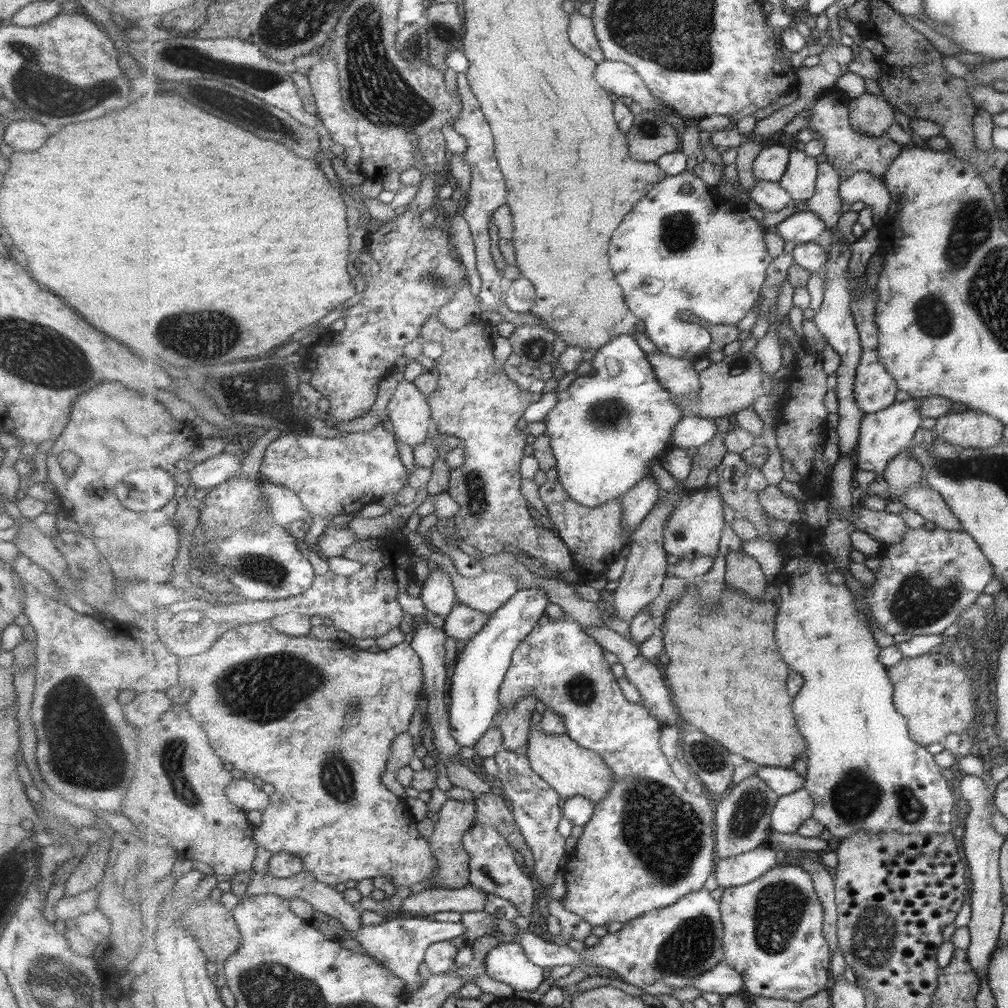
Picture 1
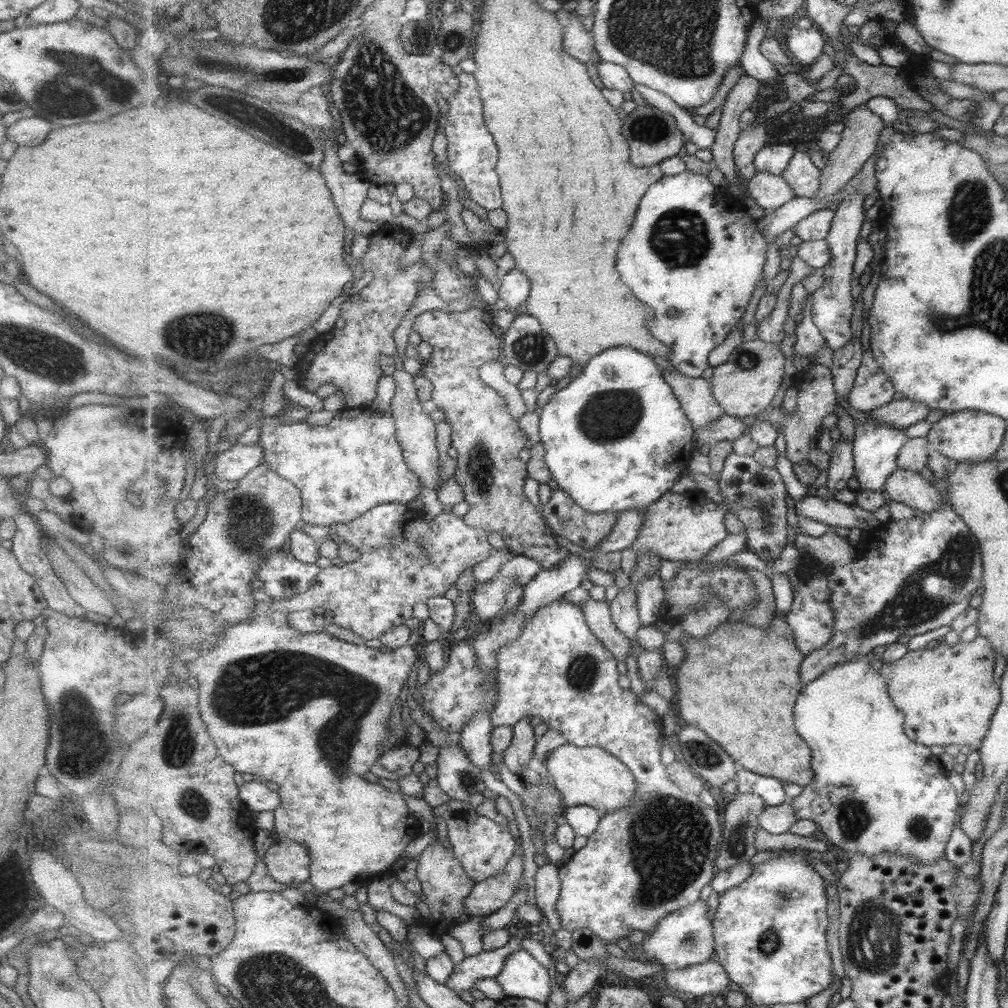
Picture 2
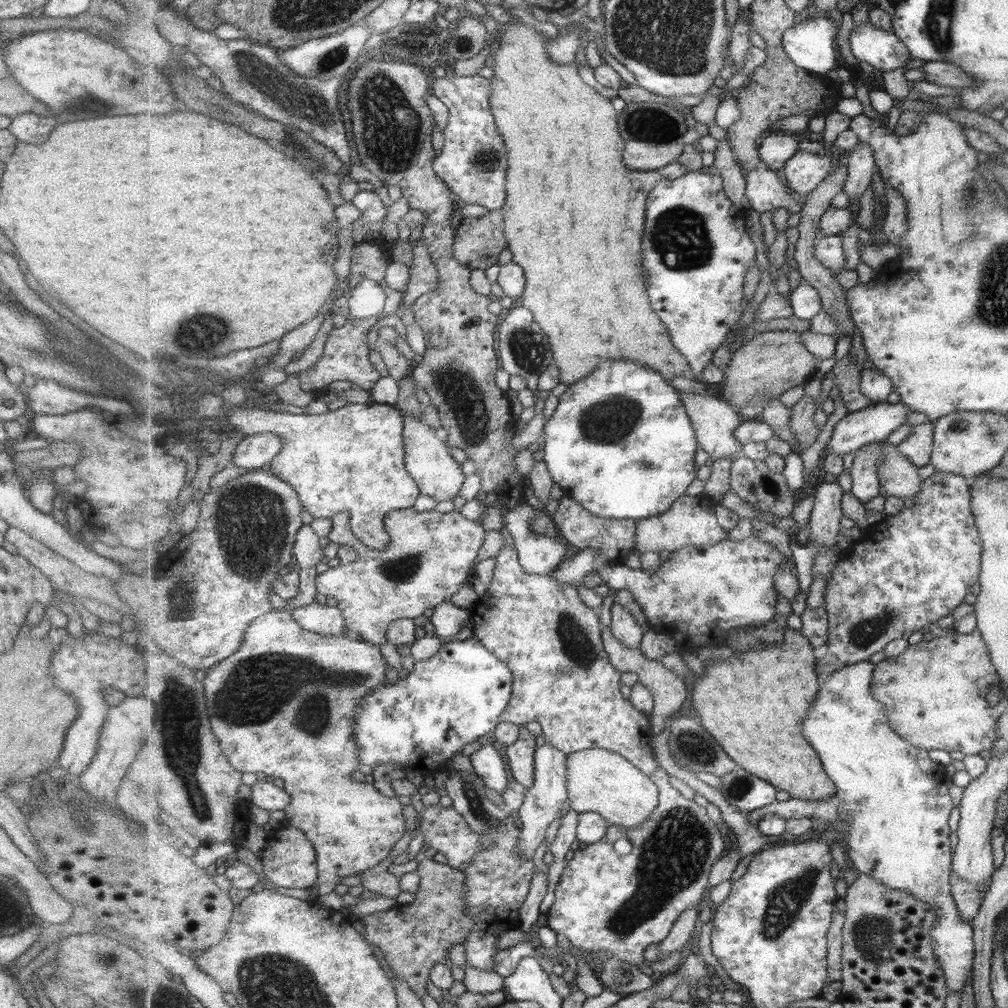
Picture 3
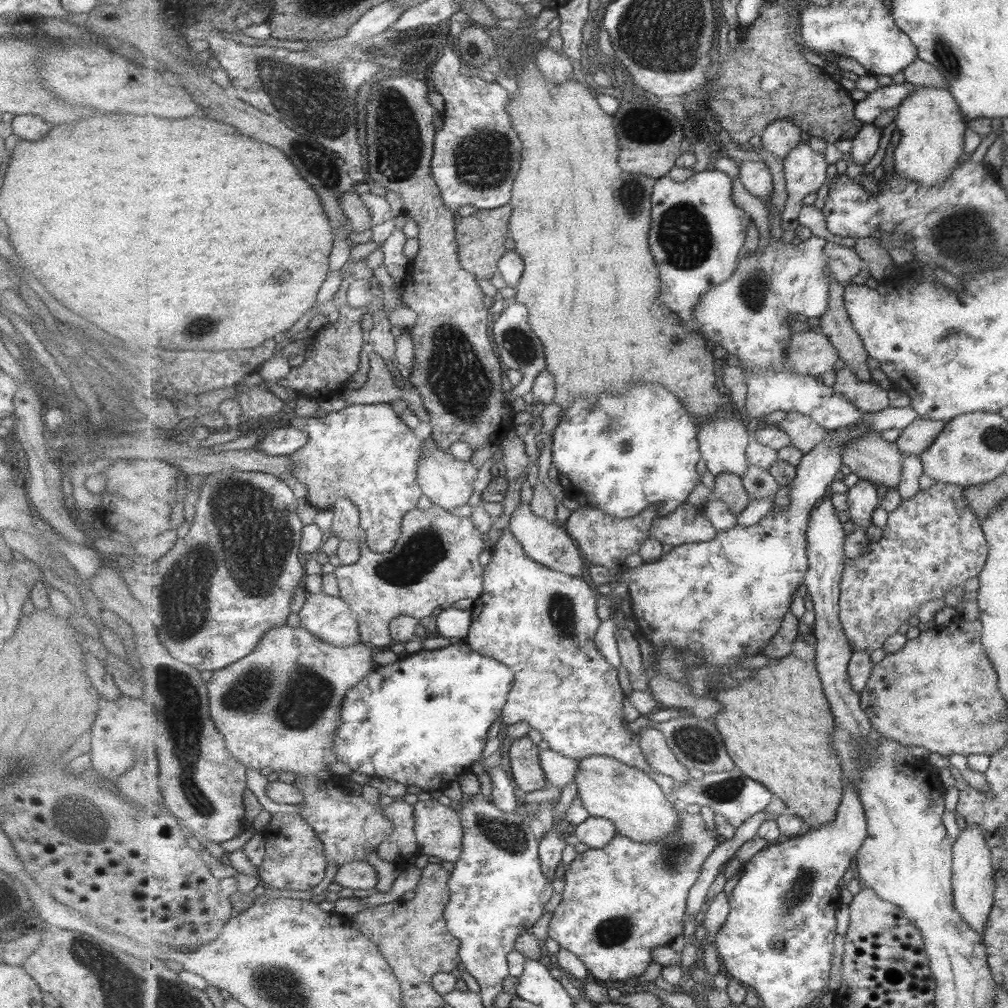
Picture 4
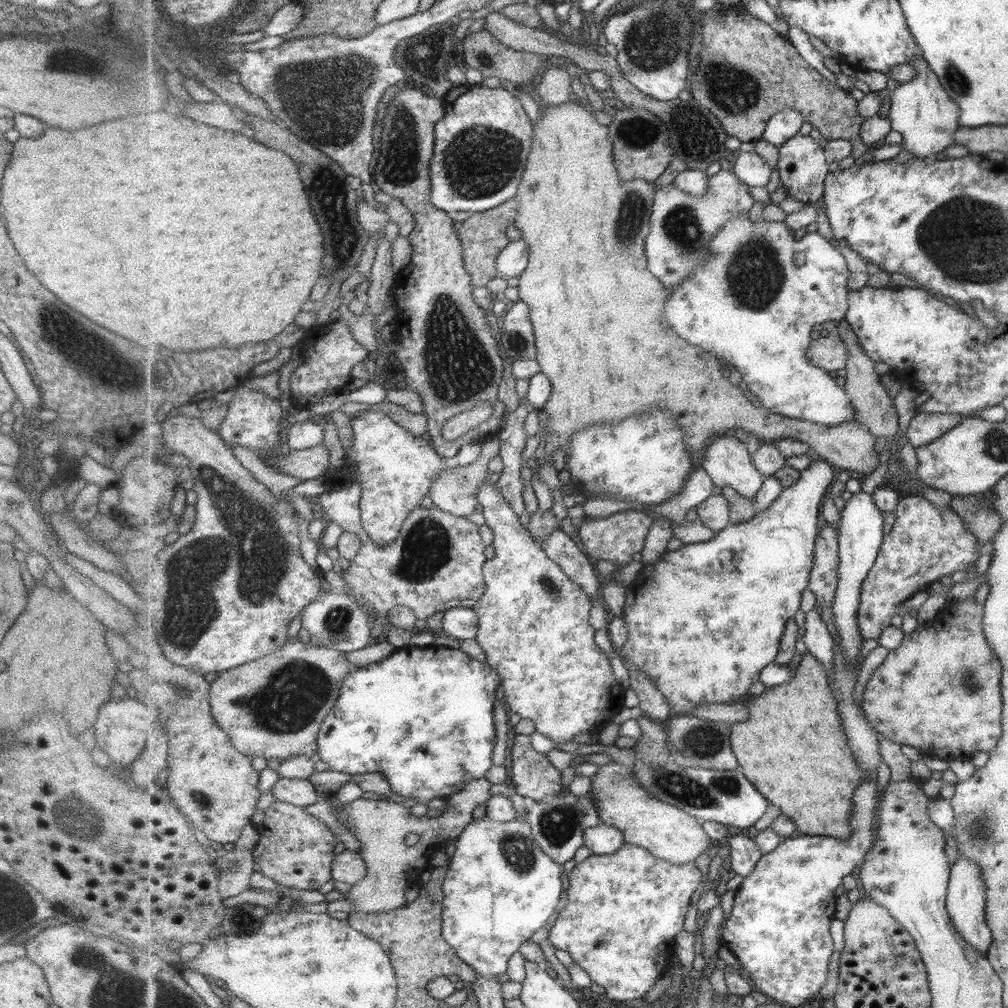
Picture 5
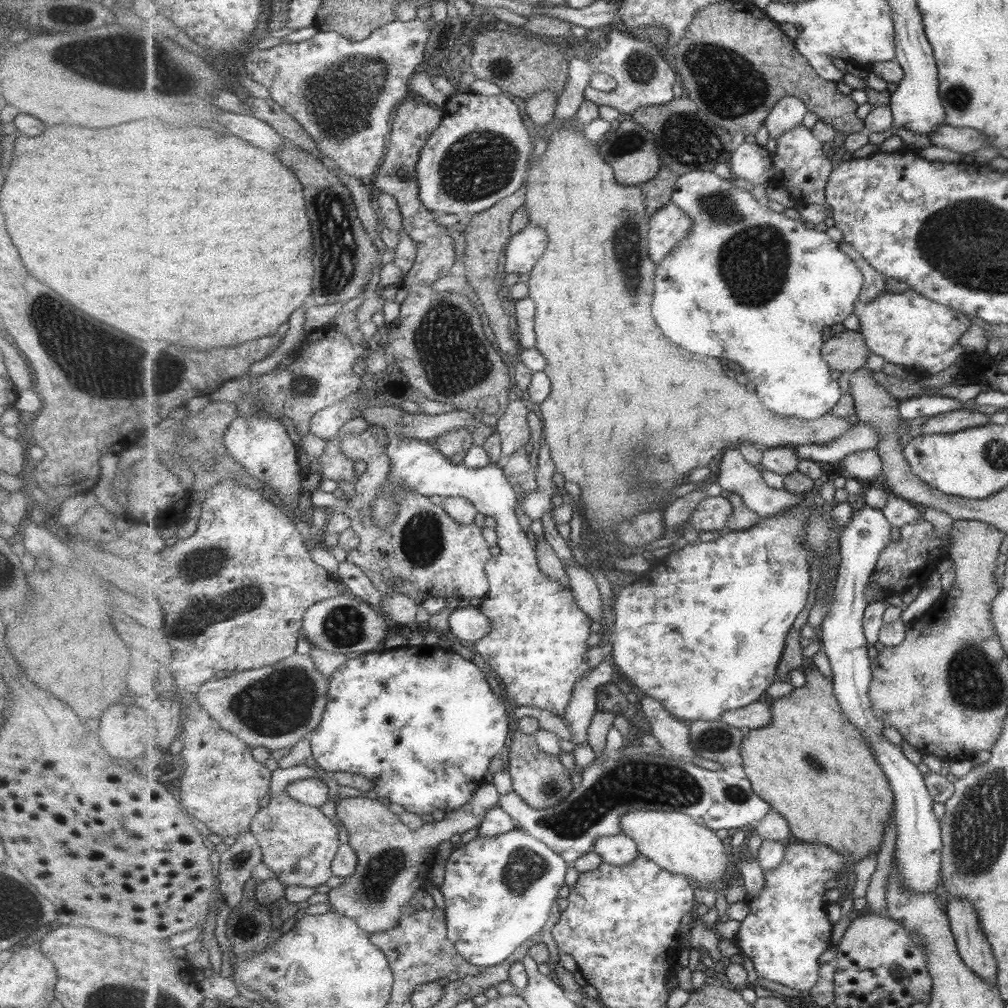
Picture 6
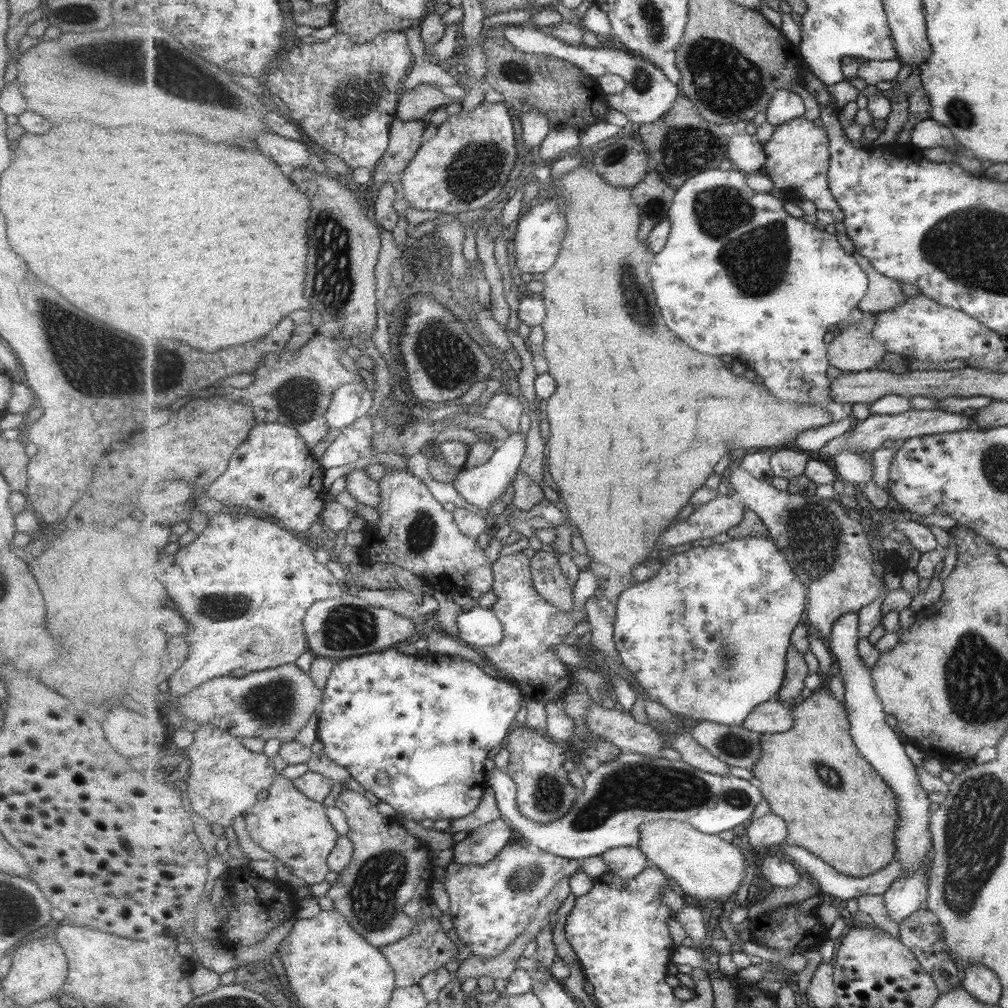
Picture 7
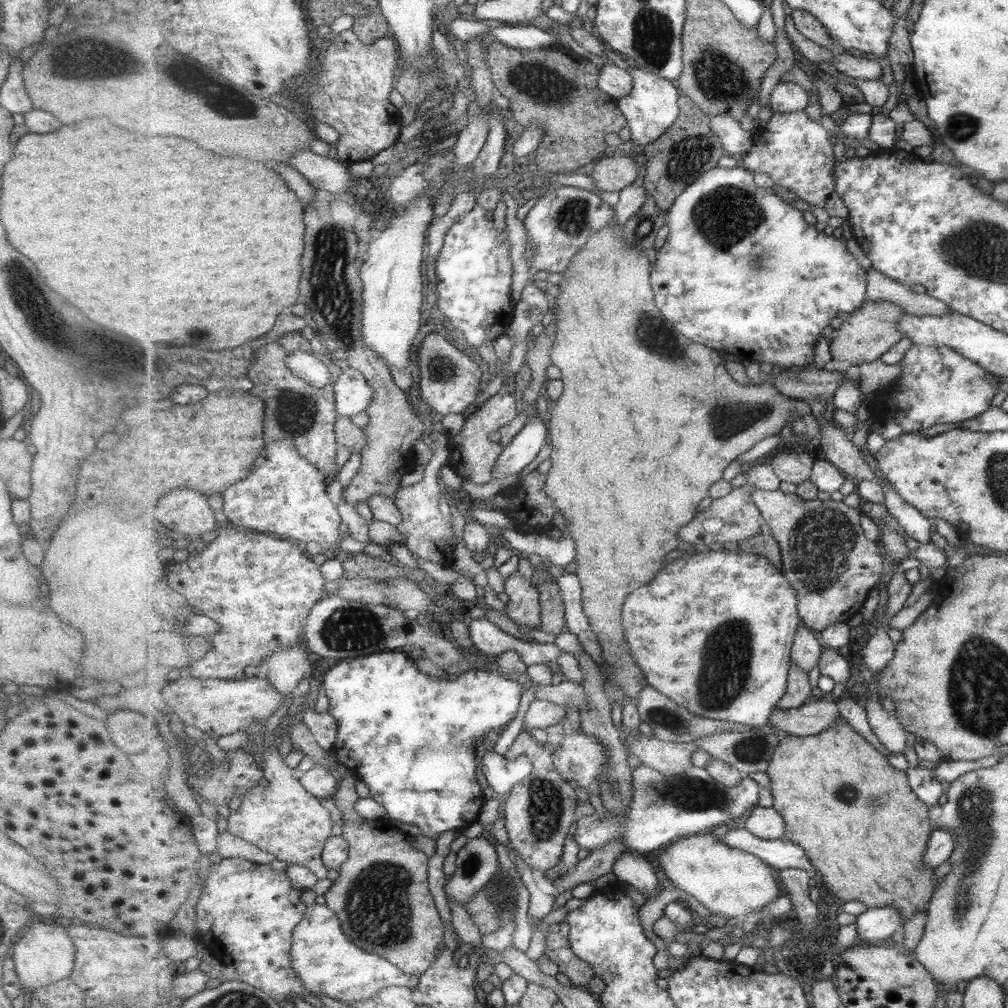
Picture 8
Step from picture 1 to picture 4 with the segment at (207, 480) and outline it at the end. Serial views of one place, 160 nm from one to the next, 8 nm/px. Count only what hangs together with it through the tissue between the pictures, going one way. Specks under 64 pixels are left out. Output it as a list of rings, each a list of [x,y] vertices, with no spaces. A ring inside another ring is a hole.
[[[283,426],[269,431],[256,447],[271,456],[285,456],[303,448],[308,440],[309,435],[304,430]]]

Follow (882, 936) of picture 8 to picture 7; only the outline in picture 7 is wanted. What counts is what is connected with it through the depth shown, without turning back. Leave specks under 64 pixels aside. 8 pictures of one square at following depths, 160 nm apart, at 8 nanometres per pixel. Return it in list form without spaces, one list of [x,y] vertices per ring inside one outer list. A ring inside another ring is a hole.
[[[847,613],[840,616],[832,626],[829,647],[836,658],[837,674],[844,682],[845,709],[851,721],[850,732],[857,748],[867,758],[896,792],[901,820],[896,828],[896,858],[902,864],[902,875],[895,879],[885,892],[888,913],[901,924],[905,918],[924,908],[930,891],[930,875],[926,873],[928,856],[934,852],[934,840],[927,834],[932,818],[928,792],[923,788],[918,767],[905,752],[904,741],[887,724],[887,714],[873,684],[869,670],[859,654],[859,614]]]

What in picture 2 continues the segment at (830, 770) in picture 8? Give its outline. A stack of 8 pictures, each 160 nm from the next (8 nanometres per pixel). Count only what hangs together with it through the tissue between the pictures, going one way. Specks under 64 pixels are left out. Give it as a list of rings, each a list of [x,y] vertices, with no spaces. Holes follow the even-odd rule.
[[[777,609],[774,617],[771,619],[768,627],[757,627],[750,625],[745,621],[733,621],[723,623],[718,626],[711,634],[701,638],[695,638],[690,634],[685,633],[678,641],[686,651],[684,661],[672,669],[678,690],[678,704],[681,718],[691,726],[697,726],[704,730],[706,734],[715,740],[721,747],[731,756],[739,765],[751,772],[761,773],[765,776],[774,776],[786,783],[792,782],[801,785],[803,788],[808,787],[815,778],[816,772],[812,769],[813,752],[806,744],[805,740],[797,732],[796,727],[796,706],[799,700],[799,695],[802,694],[805,687],[801,687],[801,670],[800,666],[805,660],[803,653],[797,648],[796,640],[791,628],[791,625],[786,619],[786,613]]]

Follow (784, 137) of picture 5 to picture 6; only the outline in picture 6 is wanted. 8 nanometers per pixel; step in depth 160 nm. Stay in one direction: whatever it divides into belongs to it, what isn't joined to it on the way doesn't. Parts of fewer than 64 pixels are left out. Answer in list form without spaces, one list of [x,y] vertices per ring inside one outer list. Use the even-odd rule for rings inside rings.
[[[787,95],[782,98],[766,120],[765,126],[769,136],[777,140],[793,128],[800,126],[805,114],[809,112],[806,105],[803,100],[794,96]]]

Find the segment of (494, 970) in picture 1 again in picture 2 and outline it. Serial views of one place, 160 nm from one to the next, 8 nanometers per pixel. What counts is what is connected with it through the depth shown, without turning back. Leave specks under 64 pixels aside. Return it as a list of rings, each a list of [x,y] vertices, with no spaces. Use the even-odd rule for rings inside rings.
[[[521,948],[505,959],[503,972],[496,979],[507,996],[525,997],[546,1004],[550,999],[551,981],[557,978],[527,950]]]

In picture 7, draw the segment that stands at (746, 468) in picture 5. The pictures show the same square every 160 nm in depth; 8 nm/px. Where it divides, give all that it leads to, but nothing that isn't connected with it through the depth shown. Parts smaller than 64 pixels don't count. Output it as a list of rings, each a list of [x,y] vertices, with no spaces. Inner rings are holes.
[[[739,461],[731,466],[729,477],[733,494],[743,501],[745,506],[754,510],[768,526],[770,536],[773,537],[778,547],[788,556],[790,563],[796,570],[797,576],[807,586],[808,607],[804,620],[810,623],[823,636],[823,642],[829,644],[833,623],[844,614],[858,613],[863,606],[869,606],[872,602],[879,600],[884,589],[884,583],[880,577],[877,558],[869,545],[869,538],[865,532],[864,525],[858,520],[847,516],[847,508],[838,499],[829,500],[817,495],[805,497],[775,488],[769,481],[759,480],[747,472]]]

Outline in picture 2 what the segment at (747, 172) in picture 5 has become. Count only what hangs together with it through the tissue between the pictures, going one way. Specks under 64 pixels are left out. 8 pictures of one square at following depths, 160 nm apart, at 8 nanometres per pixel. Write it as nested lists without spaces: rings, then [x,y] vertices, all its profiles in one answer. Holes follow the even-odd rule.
[[[769,172],[757,173],[750,181],[746,182],[748,195],[751,196],[766,213],[777,211],[795,200],[796,193],[792,185],[785,180],[783,175]]]

